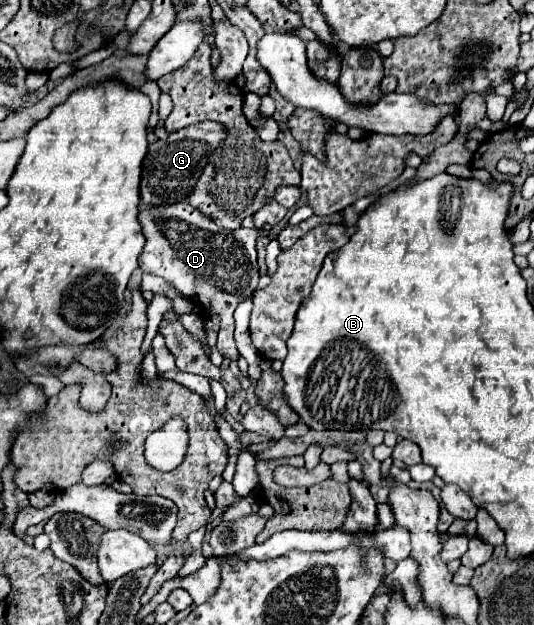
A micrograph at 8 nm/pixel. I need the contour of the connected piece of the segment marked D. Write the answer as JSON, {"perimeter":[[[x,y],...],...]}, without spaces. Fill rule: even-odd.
{"perimeter":[[[188,202],[158,208],[142,208],[138,220],[146,236],[146,246],[140,254],[140,268],[144,272],[162,276],[190,302],[200,304],[204,316],[220,316],[216,348],[224,358],[238,360],[240,352],[236,350],[234,342],[232,314],[242,300],[254,294],[260,278],[256,262],[258,228],[220,228],[212,222],[212,218],[206,218],[206,214],[194,210]],[[220,248],[224,250],[220,252]]]}

